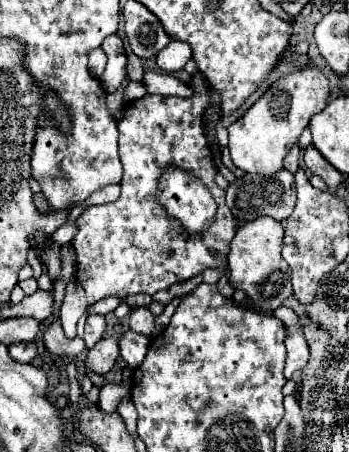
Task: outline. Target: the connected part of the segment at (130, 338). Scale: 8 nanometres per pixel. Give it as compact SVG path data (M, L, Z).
M126 330L126 332L122 332L122 336L118 340L120 356L126 360L126 364L130 368L138 368L148 352L148 344L150 344L150 340L146 336L132 332L132 330Z

